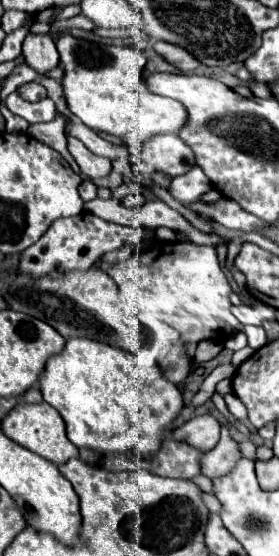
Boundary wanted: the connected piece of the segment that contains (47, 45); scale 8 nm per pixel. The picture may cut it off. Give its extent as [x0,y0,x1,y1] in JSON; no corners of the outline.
[22,35,60,75]

